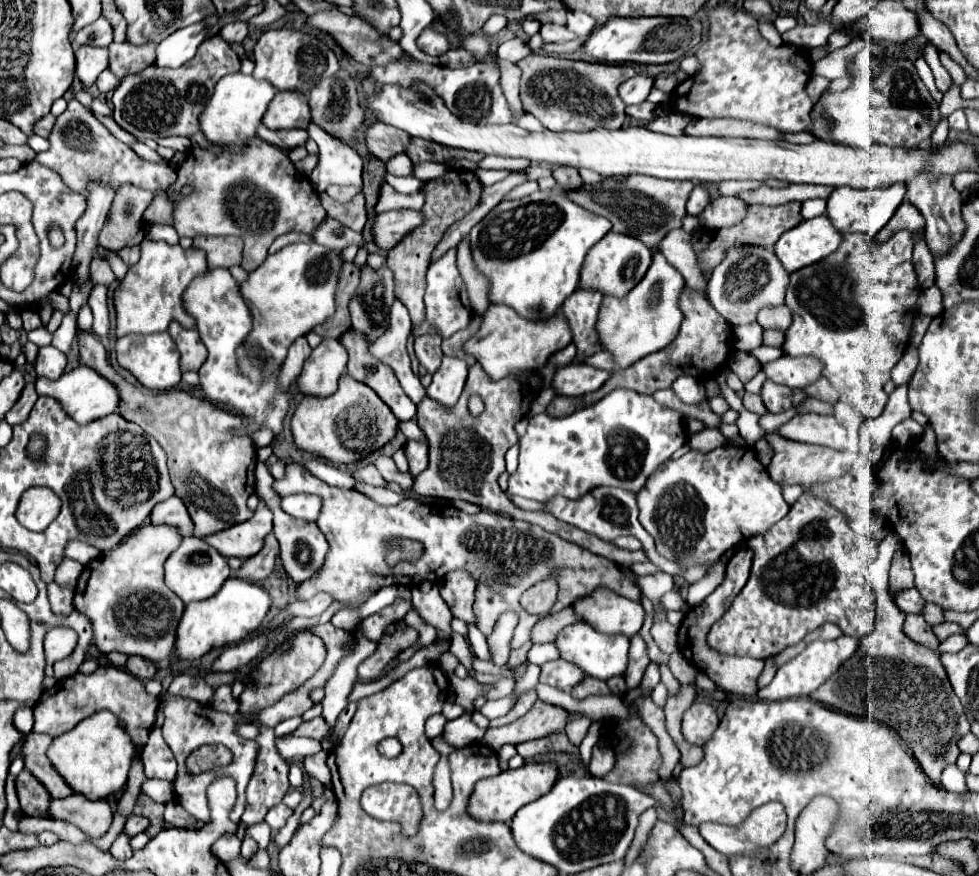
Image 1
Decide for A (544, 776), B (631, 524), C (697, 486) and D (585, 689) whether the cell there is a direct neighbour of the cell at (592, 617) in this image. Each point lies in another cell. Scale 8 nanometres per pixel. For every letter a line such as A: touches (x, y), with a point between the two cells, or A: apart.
A: apart
B: apart
C: apart
D: apart

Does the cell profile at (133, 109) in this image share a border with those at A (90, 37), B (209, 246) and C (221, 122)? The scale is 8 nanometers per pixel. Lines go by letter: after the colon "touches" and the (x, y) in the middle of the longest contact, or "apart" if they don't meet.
A: apart
B: apart
C: touches (212, 95)

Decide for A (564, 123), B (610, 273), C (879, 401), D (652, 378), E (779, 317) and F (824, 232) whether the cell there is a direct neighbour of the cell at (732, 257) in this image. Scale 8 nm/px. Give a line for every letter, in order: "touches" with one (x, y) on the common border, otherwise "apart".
A: apart
B: apart
C: touches (786, 288)
D: touches (718, 311)
E: touches (766, 307)
F: touches (780, 262)

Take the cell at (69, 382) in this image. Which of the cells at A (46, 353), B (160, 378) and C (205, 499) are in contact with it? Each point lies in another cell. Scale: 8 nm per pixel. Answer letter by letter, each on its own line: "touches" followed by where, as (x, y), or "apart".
A: touches (51, 379)
B: apart
C: touches (107, 379)

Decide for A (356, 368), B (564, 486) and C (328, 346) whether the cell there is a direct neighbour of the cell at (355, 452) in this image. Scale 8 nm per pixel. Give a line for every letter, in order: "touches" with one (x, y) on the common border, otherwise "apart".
A: touches (376, 394)
B: apart
C: touches (329, 394)

